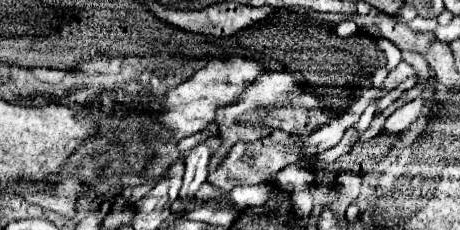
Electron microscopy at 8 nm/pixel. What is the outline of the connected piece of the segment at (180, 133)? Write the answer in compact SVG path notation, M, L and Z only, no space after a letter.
M239 54L229 56L229 58L211 58L209 62L203 64L201 70L197 70L197 74L191 80L169 90L169 94L165 98L165 112L161 116L157 116L157 120L171 130L171 134L173 134L171 138L175 142L179 142L181 138L187 138L191 134L197 134L215 120L215 114L219 108L239 102L243 90L249 84L253 84L263 72L267 72L267 68L263 66L261 60L245 58Z

